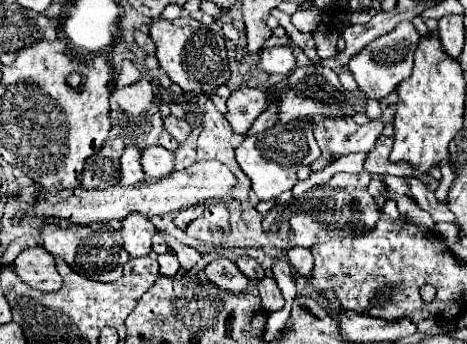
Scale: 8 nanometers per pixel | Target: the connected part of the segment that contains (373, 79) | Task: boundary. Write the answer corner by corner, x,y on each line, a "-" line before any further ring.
401,22
395,30
391,30
385,36
375,38
367,48
363,48
357,56
353,56
349,62
349,70
353,72
359,90
363,90
369,98
375,98
375,100
381,100
389,92
393,92
397,88
397,84
401,80
409,78
409,74
411,74
417,42
419,42
419,34
413,28
413,24

